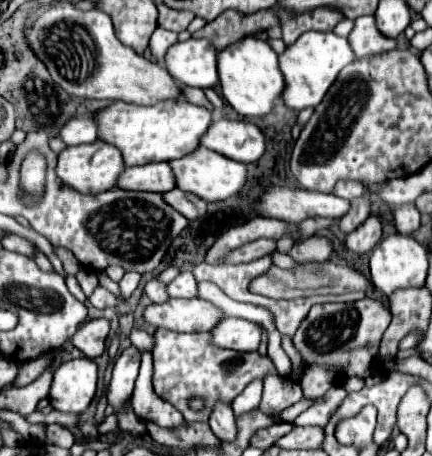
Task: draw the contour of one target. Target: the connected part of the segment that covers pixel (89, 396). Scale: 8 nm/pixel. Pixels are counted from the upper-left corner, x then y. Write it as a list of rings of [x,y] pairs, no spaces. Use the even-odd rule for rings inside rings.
[[[87,357],[71,359],[55,371],[49,399],[57,411],[83,415],[95,399],[95,389],[97,363]]]

